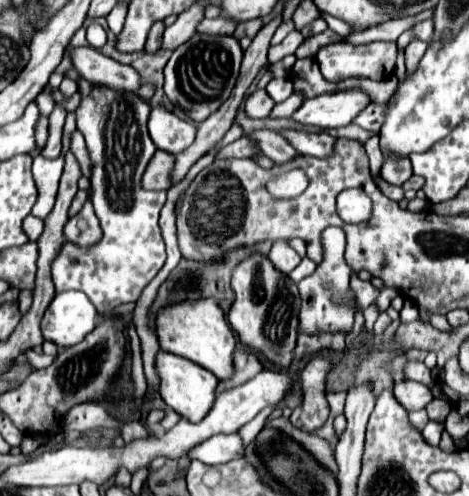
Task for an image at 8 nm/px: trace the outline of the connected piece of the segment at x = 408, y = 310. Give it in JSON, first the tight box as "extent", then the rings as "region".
{"extent":[401,300,419,322],"region":[[[405,300],[405,306],[401,310],[401,322],[413,322],[419,318],[419,310],[415,306],[415,302],[411,300]]]}

